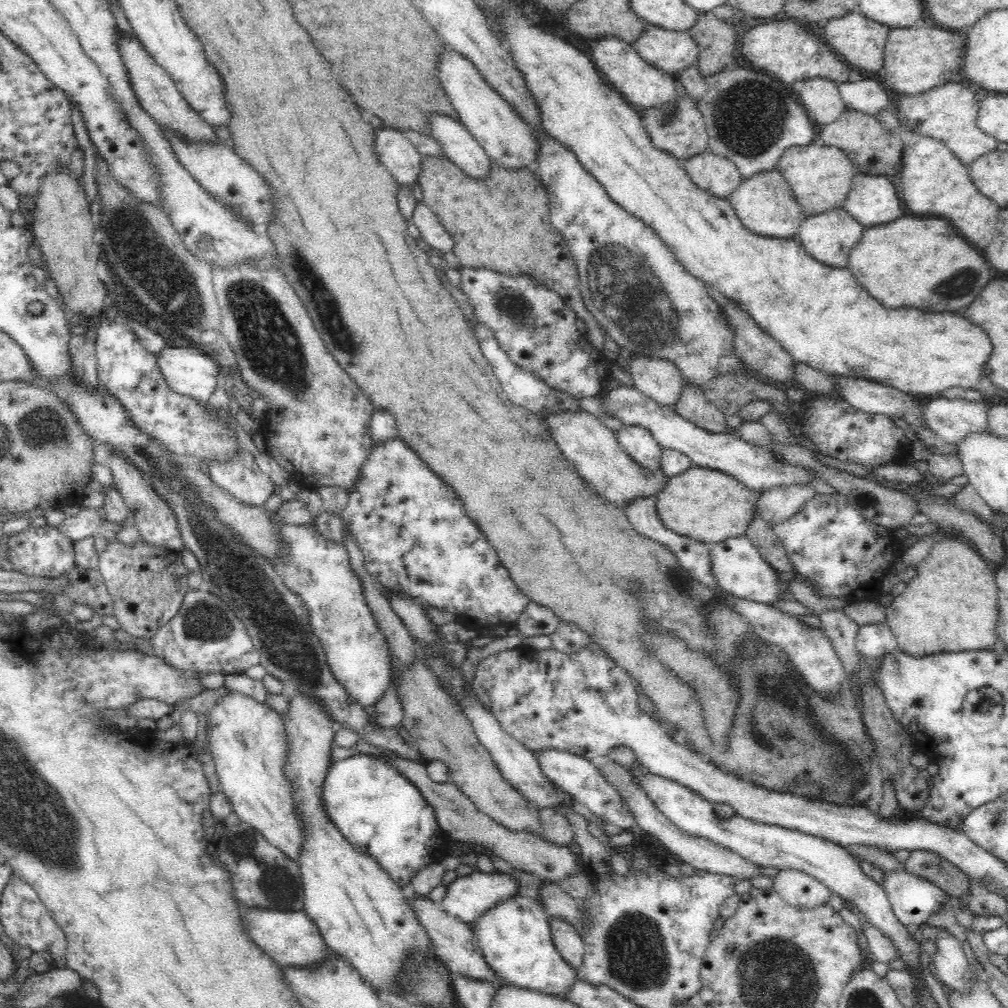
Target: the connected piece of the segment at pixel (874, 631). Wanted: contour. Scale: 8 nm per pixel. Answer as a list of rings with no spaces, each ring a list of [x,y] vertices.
[[[886,621],[860,625],[855,645],[867,658],[881,658],[897,650],[897,640]]]

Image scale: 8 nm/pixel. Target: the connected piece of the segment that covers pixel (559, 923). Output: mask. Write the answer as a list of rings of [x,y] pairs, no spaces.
[[[549,919],[548,921],[558,954],[577,970],[584,962],[584,941],[581,933],[565,920]]]

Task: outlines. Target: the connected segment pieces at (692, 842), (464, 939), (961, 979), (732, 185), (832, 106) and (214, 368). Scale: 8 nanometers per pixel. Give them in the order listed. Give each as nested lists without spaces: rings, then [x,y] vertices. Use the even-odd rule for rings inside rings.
[[[609,758],[599,760],[596,763],[598,764],[598,770],[606,778],[606,781],[614,786],[614,789],[622,796],[629,810],[634,814],[636,827],[644,833],[656,836],[670,852],[678,855],[680,860],[688,862],[695,870],[707,870],[716,874],[725,874],[726,876],[734,877],[736,880],[752,880],[752,878],[756,878],[760,874],[760,866],[757,864],[741,858],[732,850],[719,846],[706,838],[687,834],[673,822],[670,822],[664,814],[658,811],[656,805],[650,801],[650,797],[646,795],[644,788],[636,783],[636,779],[630,775],[627,767]]]
[[[409,888],[404,891],[406,893],[406,901],[411,904],[412,910],[414,910],[418,921],[420,921],[420,925],[424,927],[424,931],[426,931],[426,935],[430,939],[430,948],[450,972],[466,978],[475,978],[490,984],[494,983],[497,988],[505,985],[504,981],[498,979],[498,975],[490,969],[490,965],[486,962],[477,938],[473,933],[472,924],[452,917],[450,913],[446,913],[442,909],[442,906],[438,906],[424,894],[413,893]]]
[[[940,927],[935,943],[937,951],[932,960],[938,980],[946,988],[953,988],[955,992],[968,992],[974,981],[972,981],[972,969],[962,951],[961,943],[946,929]]]
[[[709,150],[684,160],[682,167],[698,188],[718,198],[728,198],[743,181],[731,160]]]
[[[827,78],[796,81],[790,87],[817,128],[834,122],[847,109],[837,83]]]
[[[169,347],[157,356],[157,366],[168,386],[182,396],[207,402],[216,390],[220,366],[211,354],[193,347]]]

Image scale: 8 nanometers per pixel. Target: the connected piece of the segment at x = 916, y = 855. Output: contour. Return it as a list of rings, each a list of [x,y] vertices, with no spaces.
[[[912,851],[910,858],[904,864],[904,870],[933,882],[950,896],[969,897],[969,876],[938,854],[929,851]]]

